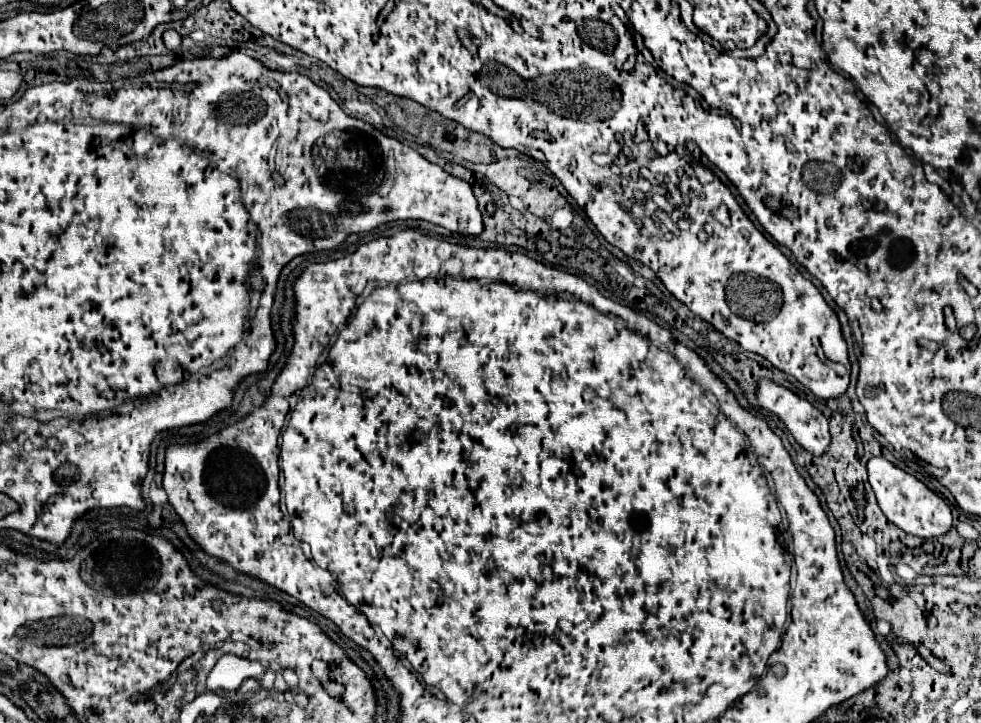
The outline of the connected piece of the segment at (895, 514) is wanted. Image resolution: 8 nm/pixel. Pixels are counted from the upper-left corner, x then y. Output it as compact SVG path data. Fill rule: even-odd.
M874 457L868 461L868 481L874 489L882 513L902 531L918 537L938 537L952 527L952 513L950 507L944 503L944 499L940 499L922 481L898 469L884 457Z

